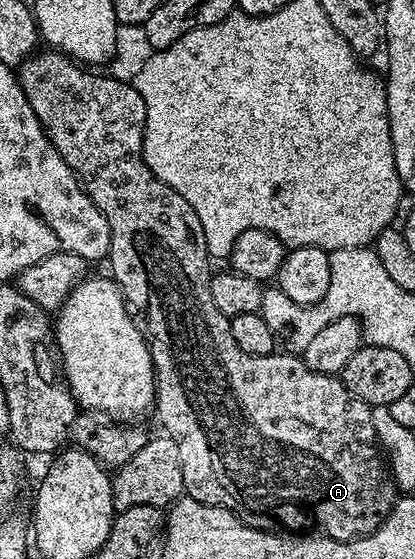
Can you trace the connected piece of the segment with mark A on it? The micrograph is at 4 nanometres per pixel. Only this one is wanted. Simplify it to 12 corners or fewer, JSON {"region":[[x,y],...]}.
{"region":[[59,52],[19,87],[111,233],[187,498],[371,534],[372,407],[249,356],[145,100]]}

